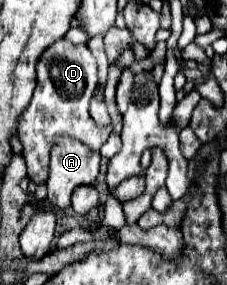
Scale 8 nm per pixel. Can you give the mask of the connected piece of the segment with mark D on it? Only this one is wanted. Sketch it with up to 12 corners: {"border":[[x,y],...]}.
{"border":[[67,38],[43,52],[19,116],[27,178],[47,180],[55,136],[99,150],[97,62]]}

